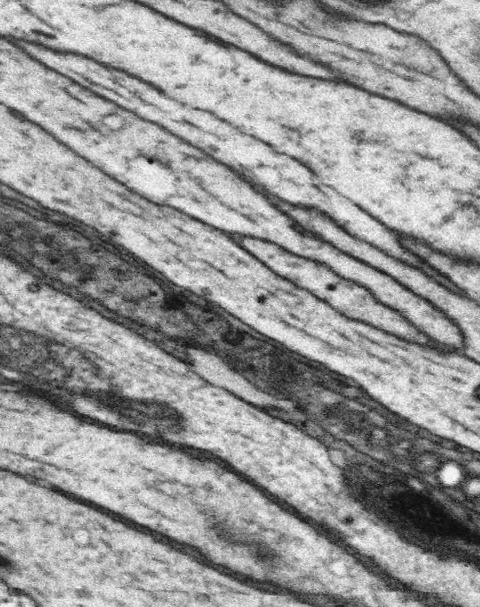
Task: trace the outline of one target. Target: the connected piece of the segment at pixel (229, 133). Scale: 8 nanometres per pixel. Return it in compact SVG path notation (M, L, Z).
M16 42L16 44L18 44L24 52L28 52L32 58L36 58L36 60L40 60L42 64L46 64L48 68L52 68L52 70L56 70L56 72L68 76L68 78L72 78L74 82L82 84L84 88L90 88L90 90L96 92L98 96L102 96L102 98L106 98L106 100L112 100L112 102L116 102L118 106L122 106L122 108L126 108L126 110L138 114L140 118L160 124L160 126L166 128L168 132L172 132L172 134L176 134L178 138L190 142L192 146L202 148L206 154L214 156L218 162L222 162L222 164L225 164L226 166L232 166L237 173L242 174L245 178L249 178L255 186L260 186L261 190L268 190L270 194L277 196L284 200L284 202L290 202L292 206L318 206L318 210L322 210L322 214L330 214L330 218L334 218L334 222L342 222L342 226L346 226L346 230L350 230L350 234L354 234L354 238L362 238L364 242L370 242L372 246L378 246L378 250L388 250L390 254L394 254L394 258L401 259L402 262L417 267L418 270L421 270L424 274L428 274L429 277L436 282L440 282L442 286L446 286L452 289L453 292L464 295L462 292L459 292L458 288L455 288L447 278L439 276L435 270L427 268L426 264L423 264L419 258L415 258L413 254L409 254L406 250L402 250L402 246L398 246L398 242L394 242L394 234L390 234L390 230L388 230L384 224L380 224L376 218L372 218L370 214L366 214L364 210L360 210L360 208L358 208L356 204L352 204L348 198L342 198L342 196L340 196L336 190L332 190L330 186L322 184L322 180L320 180L318 176L314 176L314 172L308 170L308 168L306 168L304 164L300 164L298 160L294 160L294 158L290 158L290 156L286 156L286 154L274 152L268 144L264 144L264 142L260 142L260 140L256 140L256 138L252 138L252 136L240 132L238 128L232 128L230 124L226 124L224 120L216 118L216 116L210 114L210 112L194 110L194 108L188 108L186 104L180 104L180 102L176 102L176 100L172 100L172 98L162 96L162 94L160 94L158 90L154 90L150 84L144 84L144 82L138 80L138 78L132 78L132 76L128 76L126 72L112 70L112 68L108 68L108 66L104 66L104 64L100 64L100 62L94 62L94 60L90 60L90 58L84 58L84 56L52 52L52 50L44 48L44 46L36 46L36 44L30 44L30 42Z

